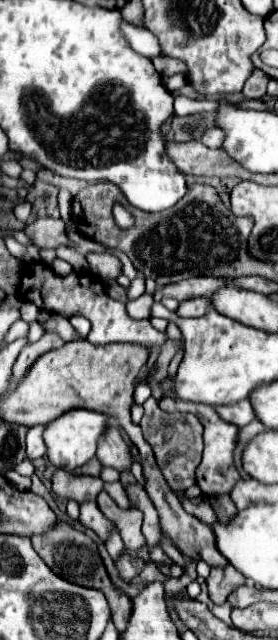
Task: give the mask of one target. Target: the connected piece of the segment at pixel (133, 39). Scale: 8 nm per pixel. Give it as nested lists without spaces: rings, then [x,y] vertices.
[[[123,20],[121,30],[127,36],[131,48],[135,48],[139,54],[143,54],[147,58],[155,58],[155,56],[163,54],[163,50],[159,48],[159,40],[151,32],[147,32],[147,28],[135,28]]]

